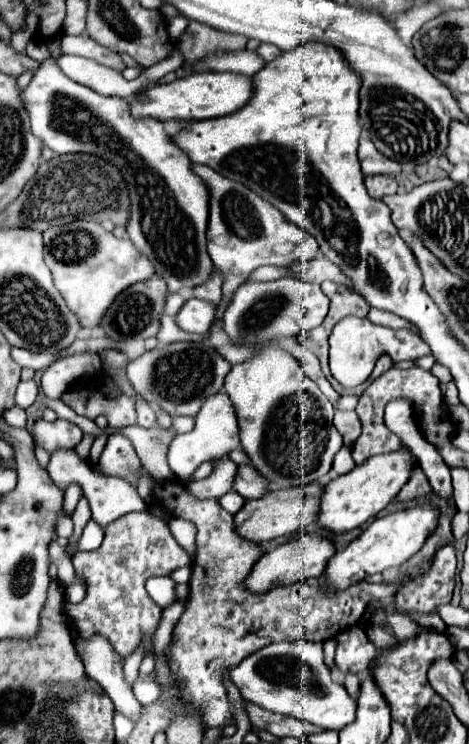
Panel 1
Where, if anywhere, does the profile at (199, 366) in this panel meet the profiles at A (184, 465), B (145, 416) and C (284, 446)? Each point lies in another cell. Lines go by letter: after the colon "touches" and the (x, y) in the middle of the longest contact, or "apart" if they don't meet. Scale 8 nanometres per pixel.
A: touches (205, 399)
B: touches (145, 401)
C: touches (225, 377)

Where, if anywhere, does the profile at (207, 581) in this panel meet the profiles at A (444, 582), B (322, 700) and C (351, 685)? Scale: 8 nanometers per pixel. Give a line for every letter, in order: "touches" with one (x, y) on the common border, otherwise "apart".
A: touches (400, 589)
B: touches (272, 643)
C: apart

